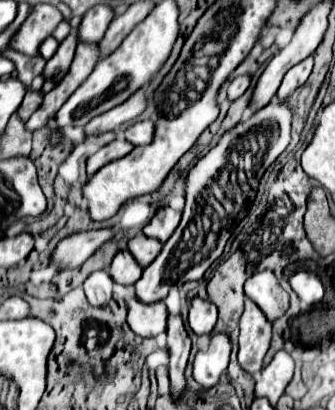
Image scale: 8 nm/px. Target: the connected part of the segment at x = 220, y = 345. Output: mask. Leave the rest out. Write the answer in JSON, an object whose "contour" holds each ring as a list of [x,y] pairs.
{"contour":[[[217,334],[211,338],[209,348],[205,352],[199,352],[193,362],[193,378],[203,388],[211,388],[219,384],[221,374],[225,374],[229,366],[229,354],[231,354],[231,342],[227,334]]]}

